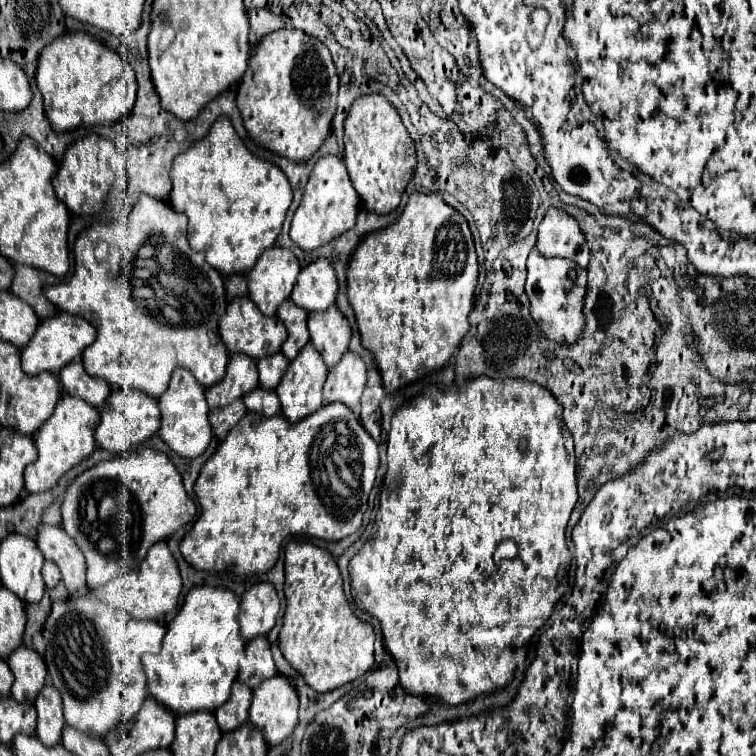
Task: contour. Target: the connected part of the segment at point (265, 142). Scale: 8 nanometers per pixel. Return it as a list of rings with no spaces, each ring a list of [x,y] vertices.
[[[281,28],[257,44],[237,88],[237,108],[247,134],[257,144],[293,162],[305,162],[321,148],[331,132],[337,92],[339,76],[329,48],[303,30]]]

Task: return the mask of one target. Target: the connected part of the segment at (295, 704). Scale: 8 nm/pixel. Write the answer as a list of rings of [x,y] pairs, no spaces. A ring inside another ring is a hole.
[[[277,674],[253,690],[249,722],[261,728],[265,742],[271,746],[281,744],[295,730],[299,722],[299,696],[287,678]]]

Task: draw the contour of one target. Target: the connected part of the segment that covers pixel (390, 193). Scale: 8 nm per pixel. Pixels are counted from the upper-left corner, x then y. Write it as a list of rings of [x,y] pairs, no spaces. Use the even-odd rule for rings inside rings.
[[[381,94],[361,96],[353,102],[349,116],[345,120],[345,158],[343,160],[347,164],[351,182],[359,192],[365,208],[377,214],[389,214],[399,206],[401,196],[407,188],[407,182],[413,178],[413,170],[417,164],[417,150],[415,150],[413,138],[409,136],[407,128],[401,122],[401,116],[393,108],[393,104],[389,104],[389,100],[385,100]]]

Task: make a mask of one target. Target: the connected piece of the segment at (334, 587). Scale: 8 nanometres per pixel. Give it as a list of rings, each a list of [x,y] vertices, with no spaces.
[[[291,542],[287,546],[285,550],[285,600],[287,600],[287,608],[285,608],[283,626],[279,632],[279,648],[285,660],[303,676],[303,680],[315,692],[321,692],[321,694],[331,692],[373,668],[375,664],[373,626],[361,622],[349,608],[347,598],[343,594],[339,568],[335,564],[335,558],[327,550],[321,550],[307,542]]]

